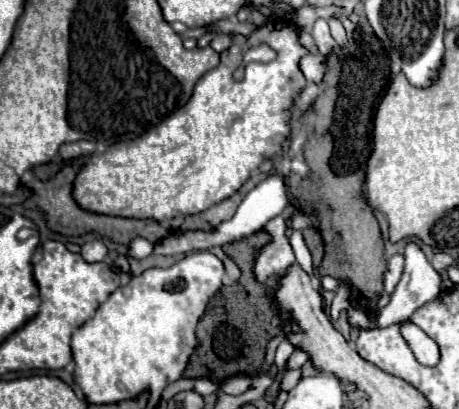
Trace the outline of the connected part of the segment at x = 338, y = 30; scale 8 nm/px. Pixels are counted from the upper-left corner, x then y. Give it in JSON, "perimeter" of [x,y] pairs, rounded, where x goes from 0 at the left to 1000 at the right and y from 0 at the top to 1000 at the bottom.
{"perimeter":[[[719,44],[715,49],[715,59],[719,59],[719,78],[723,78],[723,93],[745,112],[745,108],[754,108],[754,73],[749,73],[749,64],[736,54],[736,49],[728,49],[728,44]]]}

